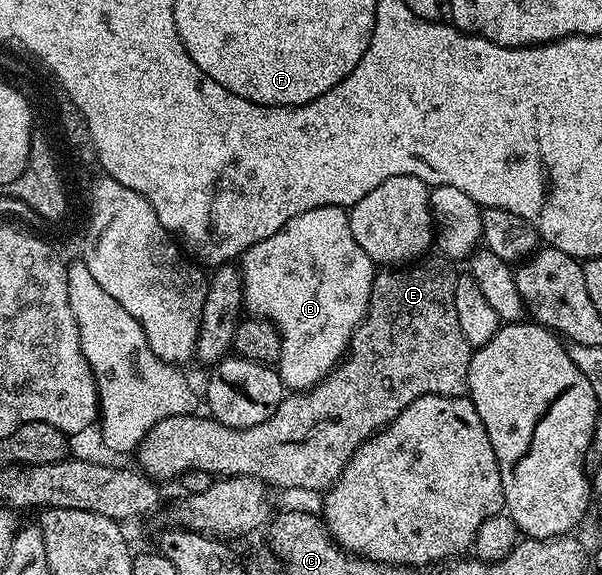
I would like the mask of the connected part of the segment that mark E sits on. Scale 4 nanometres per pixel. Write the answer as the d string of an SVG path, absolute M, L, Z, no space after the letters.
M426 256L413 264L402 264L397 268L382 268L375 273L366 315L352 336L350 349L346 351L345 358L326 377L319 380L311 390L287 393L283 397L281 404L276 408L276 412L272 412L272 416L268 416L268 420L264 420L264 424L245 426L239 430L228 428L209 416L198 418L197 413L168 416L164 420L160 420L160 424L156 424L156 428L152 428L152 432L148 432L148 436L144 436L144 440L139 444L136 451L136 459L138 458L138 462L136 462L137 469L155 480L163 480L162 478L178 480L181 479L184 472L199 470L200 472L213 474L218 478L257 478L258 481L265 482L267 487L270 488L279 486L282 490L319 490L319 492L325 492L341 476L348 464L348 460L352 460L352 456L356 451L373 434L378 433L379 430L384 430L388 423L398 416L400 412L404 412L404 408L408 408L408 404L412 404L412 400L429 394L452 396L453 398L463 397L467 393L466 385L468 384L468 368L470 367L472 348L468 344L468 340L464 340L464 332L460 332L460 319L456 317L456 280L458 274L456 270L450 267L453 265L447 259L441 256L430 257Z

